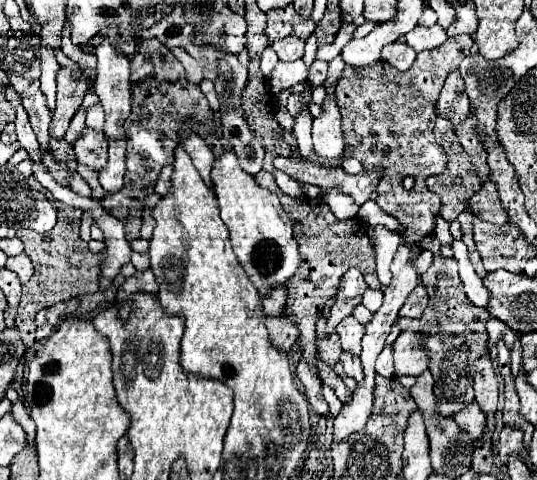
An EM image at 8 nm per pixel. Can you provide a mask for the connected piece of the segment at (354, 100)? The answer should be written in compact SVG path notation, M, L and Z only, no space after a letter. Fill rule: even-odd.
M469 35L449 37L437 49L417 53L417 59L409 71L397 71L385 61L371 67L345 65L339 79L339 109L343 115L345 155L361 161L363 167L385 167L385 175L377 185L377 205L399 219L407 231L405 241L419 243L435 229L435 217L439 213L439 195L431 193L425 185L429 175L443 171L447 159L443 147L433 137L433 123L437 113L433 109L441 83L449 71L459 69L463 57L469 55L473 39ZM413 177L415 187L407 191L403 179Z

